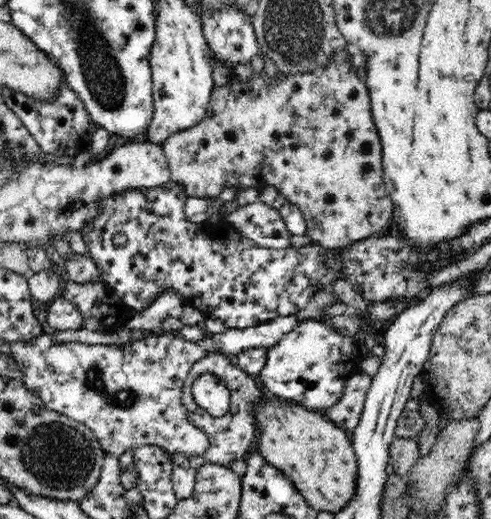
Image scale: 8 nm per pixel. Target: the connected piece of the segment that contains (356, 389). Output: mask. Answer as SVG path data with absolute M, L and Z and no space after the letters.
M363 372L355 374L344 381L344 389L334 405L319 410L320 414L335 426L347 432L355 430L364 409L366 392L372 383L372 377Z

